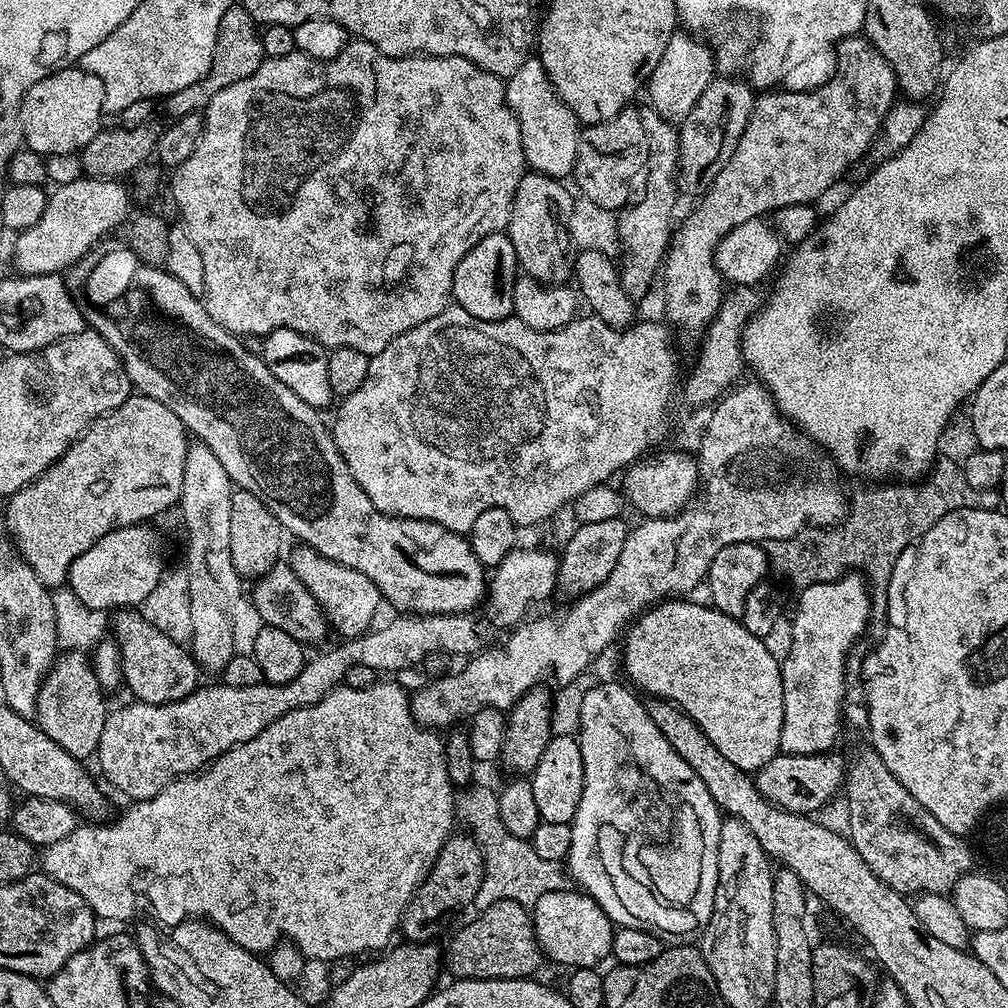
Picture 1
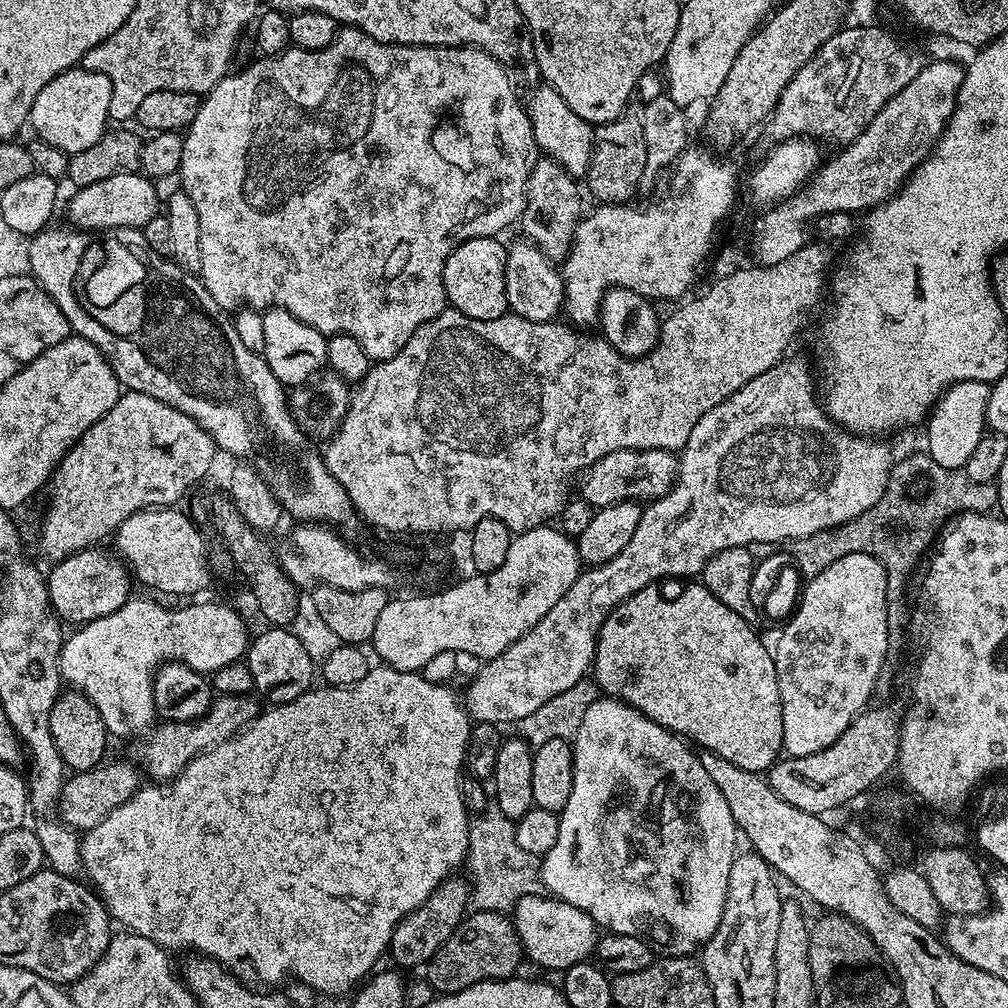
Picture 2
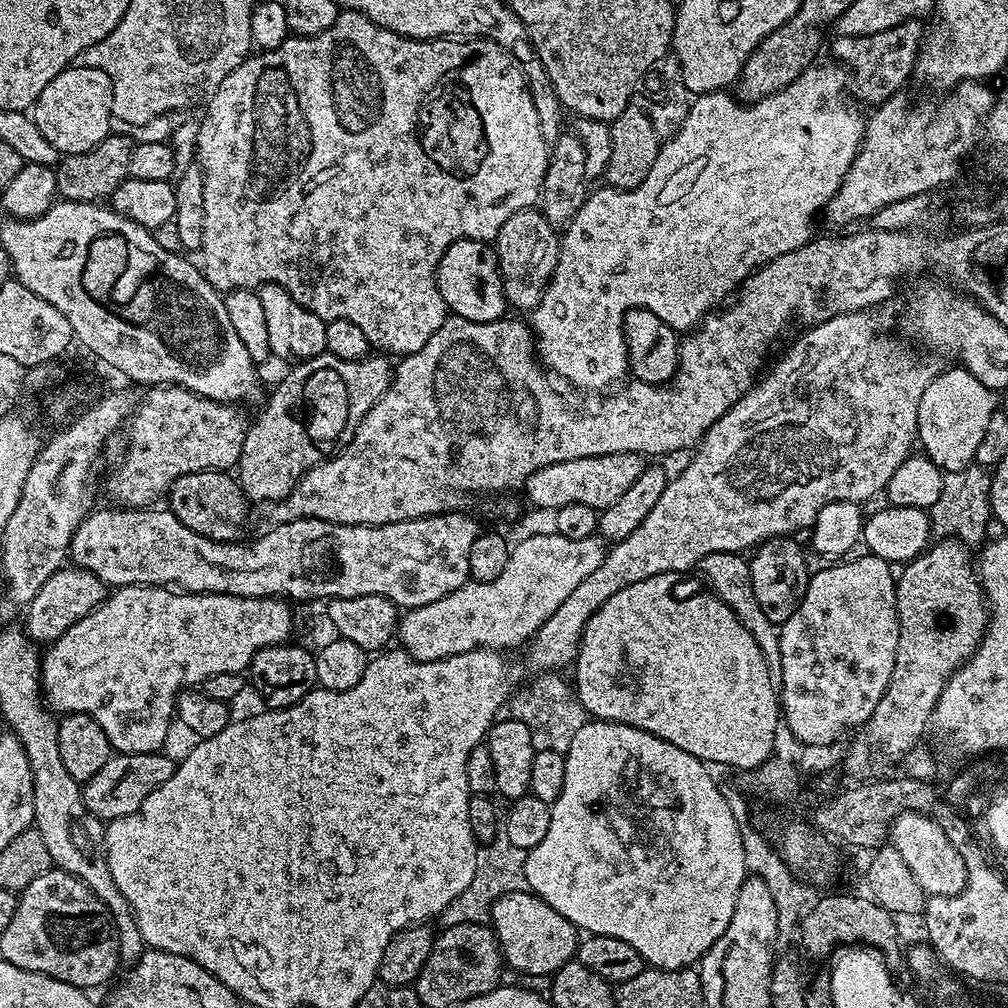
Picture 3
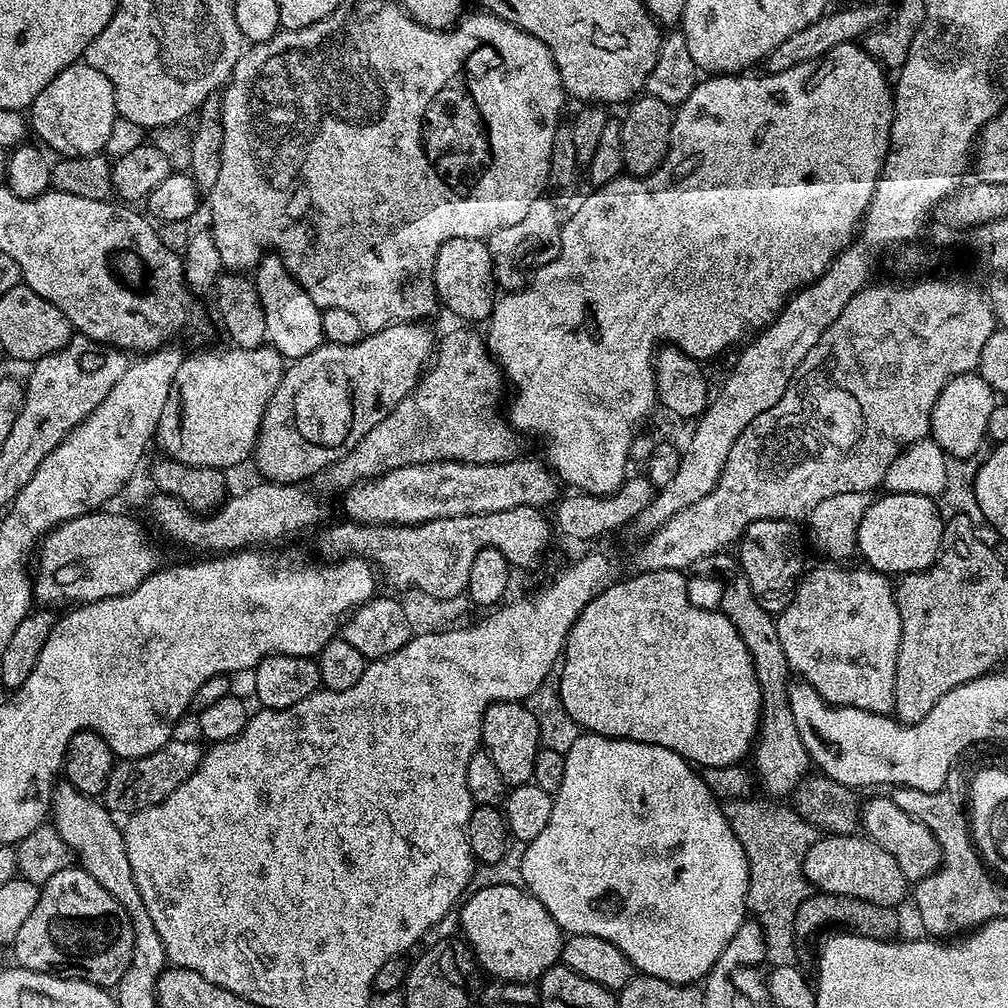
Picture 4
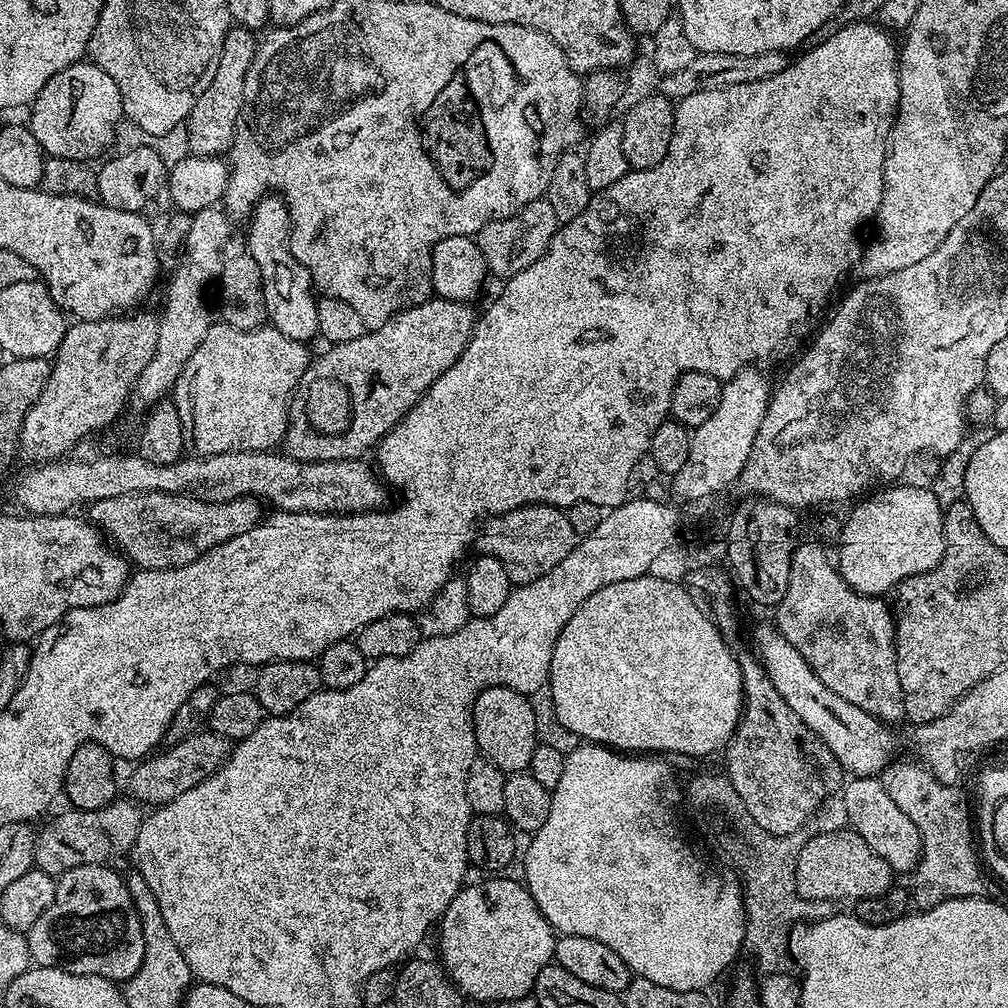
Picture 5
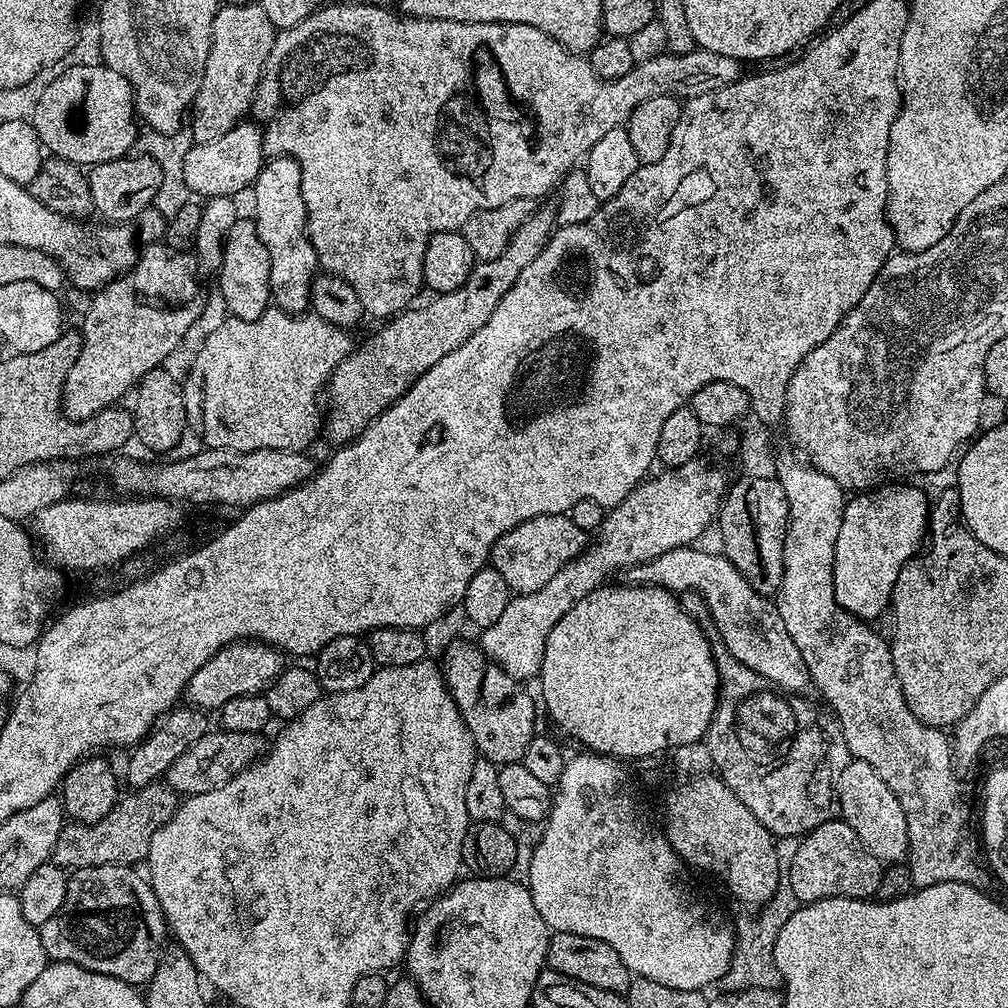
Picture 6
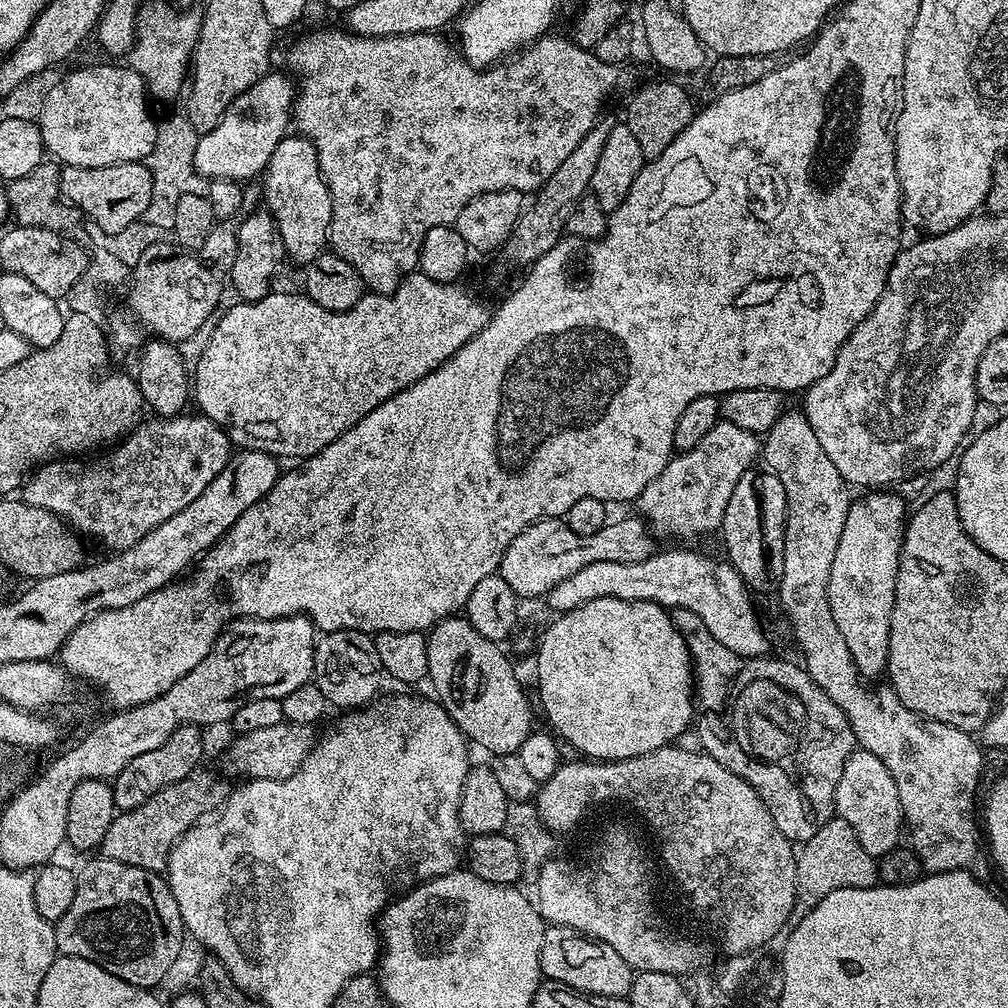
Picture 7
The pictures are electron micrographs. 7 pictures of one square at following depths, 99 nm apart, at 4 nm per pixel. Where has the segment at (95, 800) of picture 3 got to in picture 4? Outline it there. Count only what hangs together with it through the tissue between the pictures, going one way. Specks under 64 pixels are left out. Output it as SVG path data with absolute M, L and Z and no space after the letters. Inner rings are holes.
M173 738L150 754L113 763L102 797L104 807L113 814L131 814L162 802L170 794L174 794L174 790L178 790L178 786L182 786L182 782L186 782L190 774L194 774L194 770L204 759L204 754L205 749L199 748L194 741Z

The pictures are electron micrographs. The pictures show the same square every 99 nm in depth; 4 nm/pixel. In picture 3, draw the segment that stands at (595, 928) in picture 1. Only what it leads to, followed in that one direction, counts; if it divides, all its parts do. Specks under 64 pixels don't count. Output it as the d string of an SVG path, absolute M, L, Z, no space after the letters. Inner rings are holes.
M529 890L508 893L493 902L490 913L490 927L500 944L505 965L524 976L551 977L567 960L576 955L578 930L554 906Z

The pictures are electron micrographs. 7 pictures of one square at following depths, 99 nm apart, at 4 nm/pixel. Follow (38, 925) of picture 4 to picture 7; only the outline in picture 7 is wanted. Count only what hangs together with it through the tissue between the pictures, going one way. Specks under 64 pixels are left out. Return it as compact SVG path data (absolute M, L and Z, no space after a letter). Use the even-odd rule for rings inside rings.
M103 858L90 861L84 869L76 872L74 902L70 902L70 910L66 910L66 914L55 921L54 927L59 955L86 958L86 962L94 962L102 966L102 970L149 990L163 982L164 975L175 966L180 956L180 947L186 941L184 923L174 902L174 894L168 888L167 879L159 872Z

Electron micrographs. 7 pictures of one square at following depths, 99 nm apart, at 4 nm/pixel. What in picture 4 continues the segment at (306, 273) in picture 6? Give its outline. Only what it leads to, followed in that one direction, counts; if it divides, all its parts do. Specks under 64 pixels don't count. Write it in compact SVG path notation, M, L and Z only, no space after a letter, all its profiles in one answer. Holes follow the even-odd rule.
M275 254L265 255L264 259L254 269L254 279L258 290L258 298L262 302L262 310L266 314L267 343L271 347L277 348L281 356L288 362L318 350L320 345L325 343L322 318L320 317L322 309L316 305L314 298L310 298L310 294L306 294L306 290L302 290L302 286L290 274L290 270L286 265L280 261L279 256Z

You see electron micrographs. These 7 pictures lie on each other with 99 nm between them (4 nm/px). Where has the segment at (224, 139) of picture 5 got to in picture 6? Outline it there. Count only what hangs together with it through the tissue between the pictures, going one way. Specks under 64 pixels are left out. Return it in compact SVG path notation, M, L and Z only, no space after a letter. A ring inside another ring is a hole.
M258 2L225 3L216 11L206 70L190 109L191 139L195 143L214 142L214 138L222 138L222 134L226 134L249 115L252 99L256 96L256 87L262 78L264 63L270 54L270 46L274 46L277 31L270 18L266 18L266 10L262 10Z

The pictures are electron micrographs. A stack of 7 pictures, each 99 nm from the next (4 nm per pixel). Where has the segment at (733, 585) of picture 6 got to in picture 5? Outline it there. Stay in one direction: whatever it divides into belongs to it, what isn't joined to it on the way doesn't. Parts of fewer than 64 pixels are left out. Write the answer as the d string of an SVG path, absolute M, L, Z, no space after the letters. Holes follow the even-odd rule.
M775 623L758 625L752 632L752 644L759 664L766 670L770 682L774 682L774 690L778 690L778 694L786 698L786 706L790 706L790 710L794 710L794 714L798 714L798 718L802 718L802 722L806 722L806 726L810 726L810 730L814 730L814 734L830 746L830 752L845 773L852 772L848 774L853 777L879 777L880 771L888 763L893 763L896 736L888 729L891 727L878 717L866 714L866 710L854 706L854 702L846 702L846 698L834 694L834 690L830 690L830 686L826 686L826 682L810 670L806 658L802 658L802 654L786 642Z

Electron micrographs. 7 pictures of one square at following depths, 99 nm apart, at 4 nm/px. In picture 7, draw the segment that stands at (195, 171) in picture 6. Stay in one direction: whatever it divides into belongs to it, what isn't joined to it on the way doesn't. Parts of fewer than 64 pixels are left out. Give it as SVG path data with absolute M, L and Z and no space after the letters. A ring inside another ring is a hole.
M269 71L267 76L254 82L250 90L238 94L238 98L234 98L222 114L218 126L214 126L214 130L203 133L197 139L194 166L198 175L203 176L205 181L248 182L259 177L268 167L270 154L274 154L278 142L289 135L294 103L293 81L281 72Z

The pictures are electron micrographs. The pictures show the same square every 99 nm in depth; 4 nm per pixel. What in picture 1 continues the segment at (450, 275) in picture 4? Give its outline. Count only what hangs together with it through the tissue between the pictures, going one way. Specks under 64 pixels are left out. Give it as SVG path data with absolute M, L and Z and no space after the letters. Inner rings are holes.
M495 232L478 242L458 262L454 270L452 300L466 314L479 320L507 320L513 315L514 282L518 265L514 254L514 242L504 232Z

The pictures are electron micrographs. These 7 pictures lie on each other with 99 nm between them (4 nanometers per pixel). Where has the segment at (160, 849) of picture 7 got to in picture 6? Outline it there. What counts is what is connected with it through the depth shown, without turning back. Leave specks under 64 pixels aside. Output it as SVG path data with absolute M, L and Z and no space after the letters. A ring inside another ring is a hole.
M164 782L147 784L144 788L135 789L134 794L121 795L106 818L93 824L65 823L58 834L58 842L54 842L51 863L65 870L107 864L139 865L139 860L141 863L148 855L150 838L154 838L154 834L170 822L177 807L178 793Z

